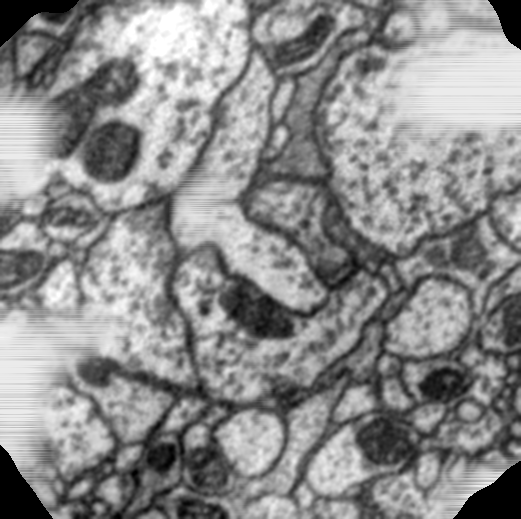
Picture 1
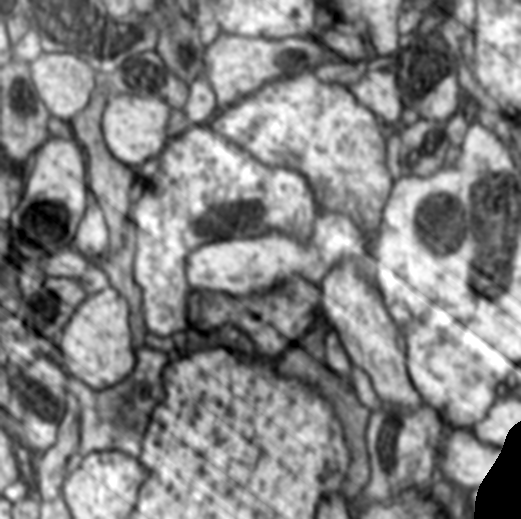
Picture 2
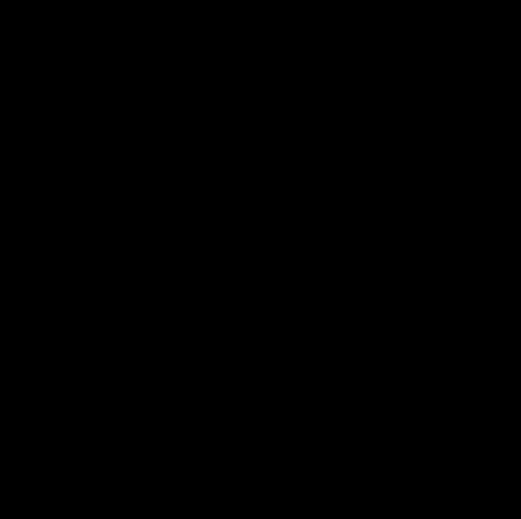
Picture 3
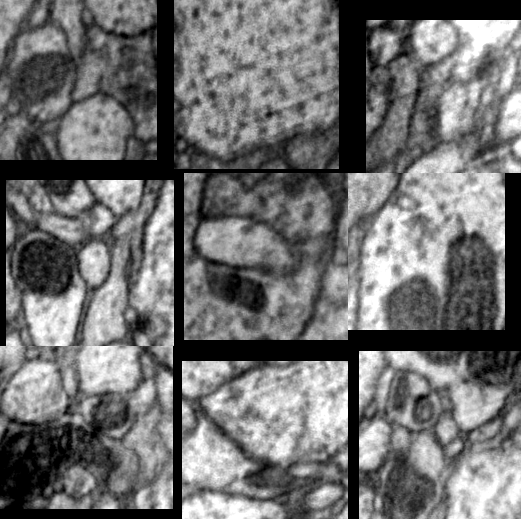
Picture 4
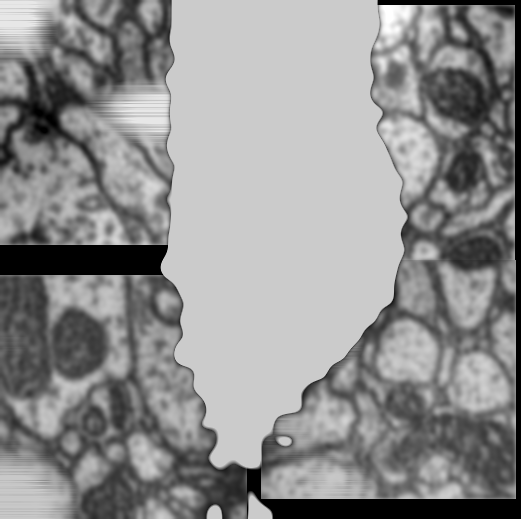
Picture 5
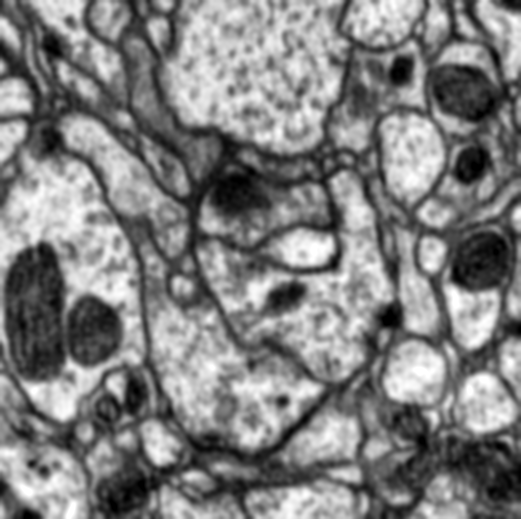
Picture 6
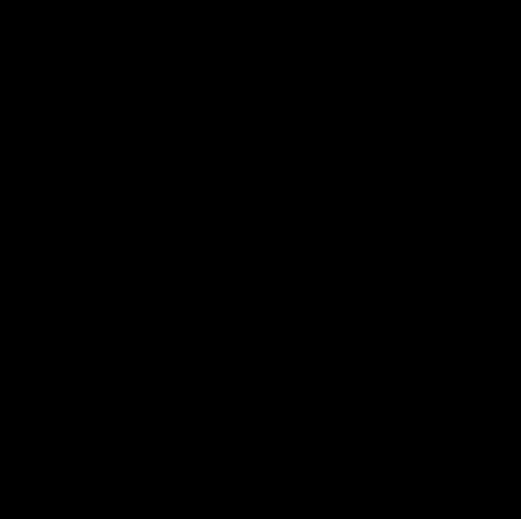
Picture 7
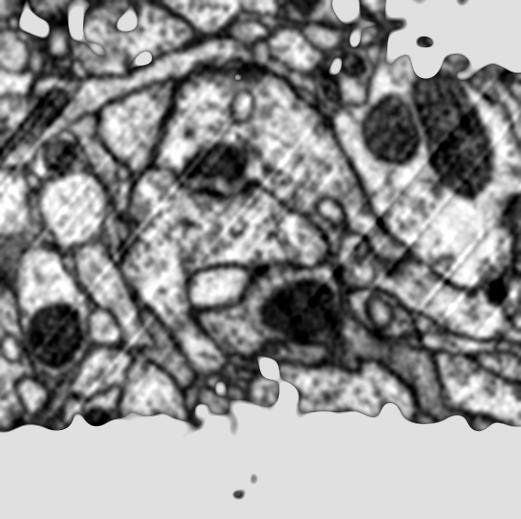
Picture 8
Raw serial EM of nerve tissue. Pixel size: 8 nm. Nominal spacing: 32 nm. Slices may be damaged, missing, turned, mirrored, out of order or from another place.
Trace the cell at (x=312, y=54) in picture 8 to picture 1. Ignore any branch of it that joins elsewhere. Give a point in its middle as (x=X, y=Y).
(x=58, y=292)

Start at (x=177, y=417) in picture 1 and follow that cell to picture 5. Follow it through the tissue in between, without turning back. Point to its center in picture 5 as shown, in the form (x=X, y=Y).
(x=345, y=380)

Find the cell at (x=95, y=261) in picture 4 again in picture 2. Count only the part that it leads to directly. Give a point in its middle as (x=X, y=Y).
(x=91, y=240)

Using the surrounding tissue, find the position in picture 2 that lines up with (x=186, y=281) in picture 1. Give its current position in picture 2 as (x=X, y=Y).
(x=296, y=191)

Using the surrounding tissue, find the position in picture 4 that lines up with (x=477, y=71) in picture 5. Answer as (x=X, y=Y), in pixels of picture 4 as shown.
(x=20, y=54)

